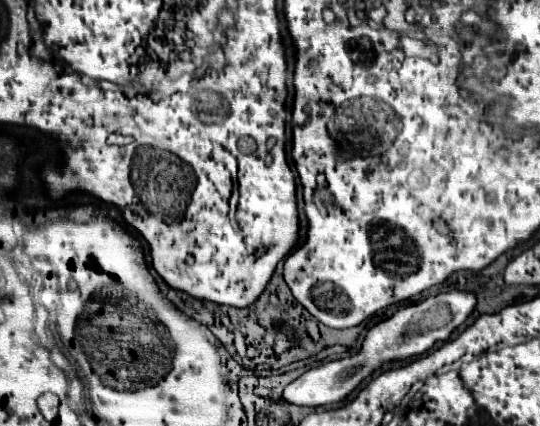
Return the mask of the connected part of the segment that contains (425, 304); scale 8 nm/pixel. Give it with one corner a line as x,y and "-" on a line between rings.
452,289
446,293
440,293
436,297
430,297
426,301
420,301
416,305
408,305
394,313
390,319
374,325
364,343
362,349
346,359
338,359
332,363
322,363
310,371
306,371
302,377
292,381
284,389
284,399
292,405
304,405
304,407
322,407
344,401
366,377
370,377
376,369
380,369
386,363
392,361
404,361
418,357
426,353
430,347
434,347
438,341
450,339
450,335
466,323
470,313
476,309
478,297
472,291
460,291

